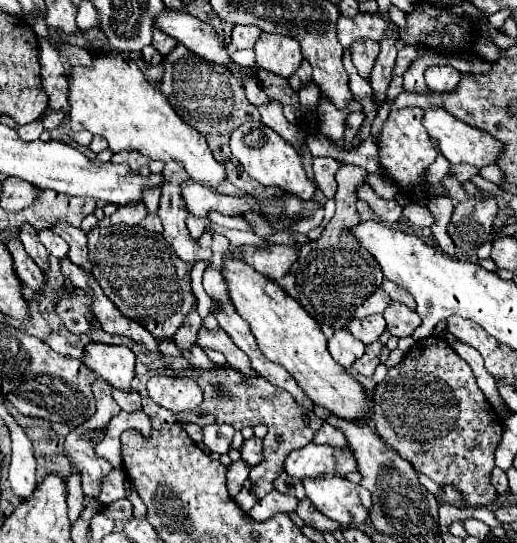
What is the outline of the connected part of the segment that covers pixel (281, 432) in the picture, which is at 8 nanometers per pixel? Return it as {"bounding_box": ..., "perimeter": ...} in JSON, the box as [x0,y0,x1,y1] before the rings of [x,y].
{"bounding_box":[132,365,324,499],"perimeter":[[[224,365],[220,369],[214,369],[214,371],[192,369],[192,375],[194,375],[196,383],[204,391],[204,401],[202,401],[200,407],[196,407],[190,413],[172,413],[172,411],[168,411],[168,409],[164,409],[160,405],[156,405],[148,397],[148,391],[145,389],[149,378],[158,374],[177,374],[177,372],[169,368],[149,371],[143,376],[135,377],[132,381],[132,388],[142,395],[142,409],[148,413],[154,429],[164,429],[166,425],[172,425],[176,421],[192,421],[192,423],[196,423],[200,427],[206,425],[206,423],[228,423],[234,429],[242,429],[244,425],[254,427],[258,423],[268,425],[268,435],[266,435],[264,453],[262,453],[264,461],[258,463],[258,465],[254,465],[252,471],[250,471],[250,481],[254,485],[254,493],[256,493],[258,499],[274,489],[274,479],[282,471],[286,455],[292,449],[300,449],[300,447],[308,445],[314,439],[316,431],[324,423],[314,411],[298,405],[294,401],[294,397],[286,389],[274,387],[270,381],[266,381],[262,377],[258,377],[258,379],[246,379],[244,375],[238,375],[238,371],[234,371],[228,365]]]}

